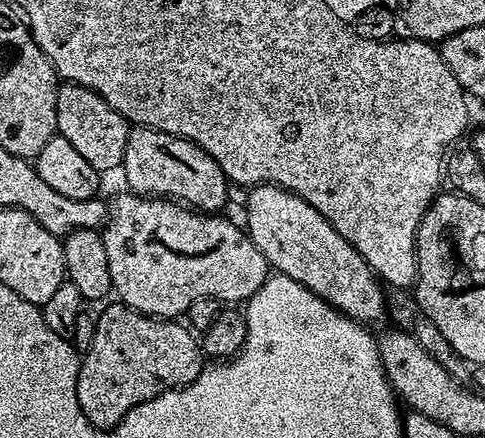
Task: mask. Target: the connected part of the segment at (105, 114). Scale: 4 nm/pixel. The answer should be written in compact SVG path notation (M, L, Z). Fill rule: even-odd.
M69 82L63 83L58 89L56 98L57 135L68 138L76 151L92 165L99 174L106 174L121 169L124 158L124 146L128 146L128 134L131 125L100 94L90 88Z

